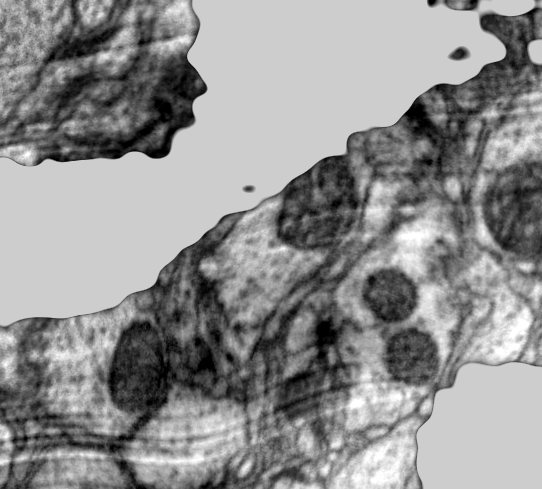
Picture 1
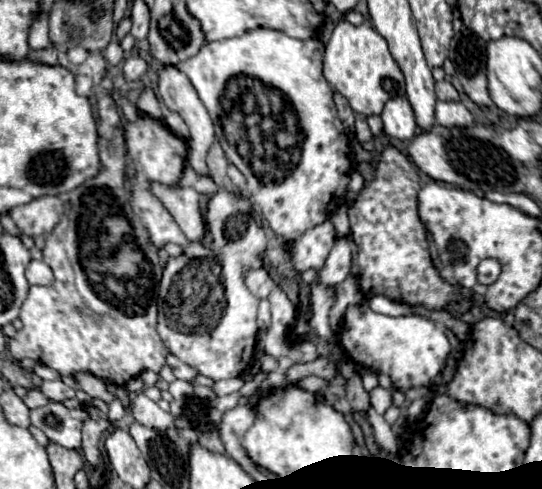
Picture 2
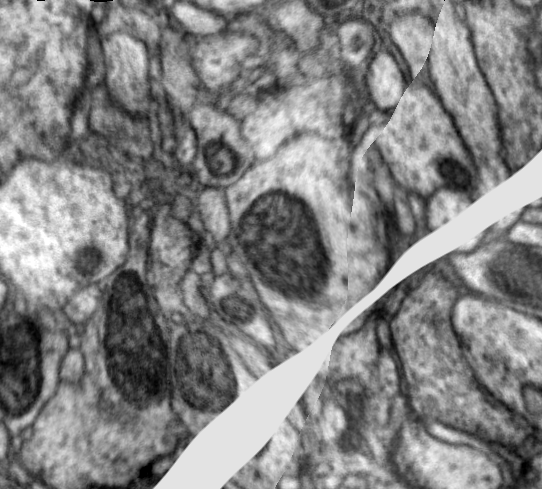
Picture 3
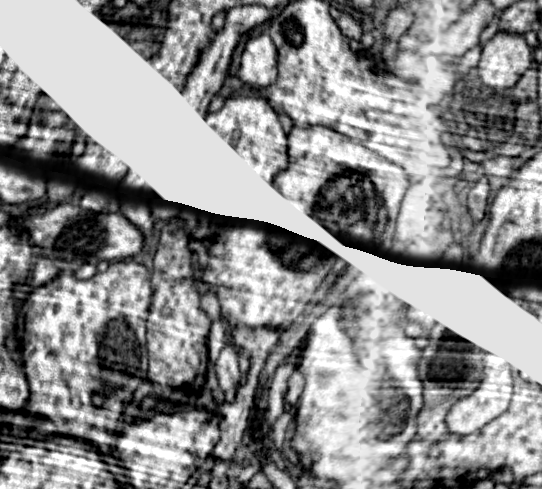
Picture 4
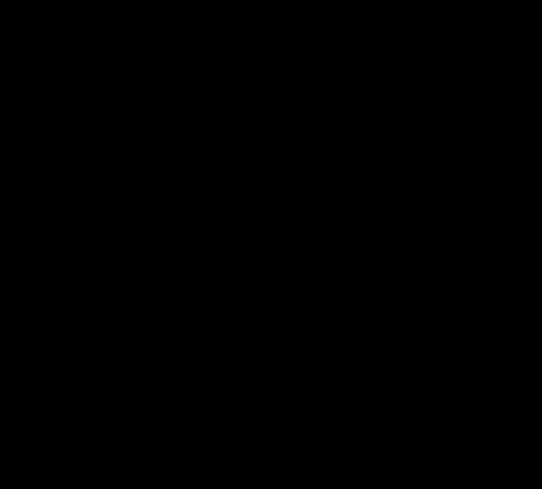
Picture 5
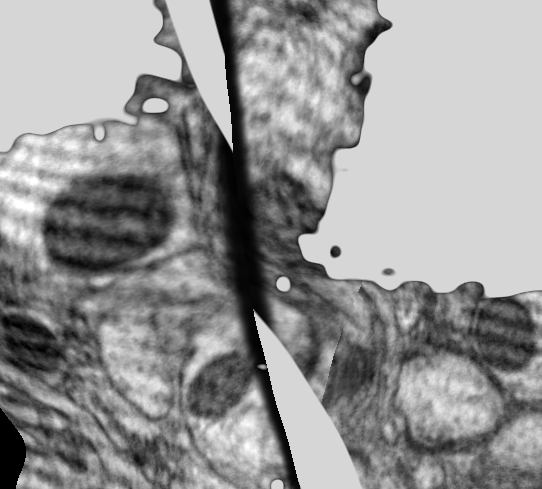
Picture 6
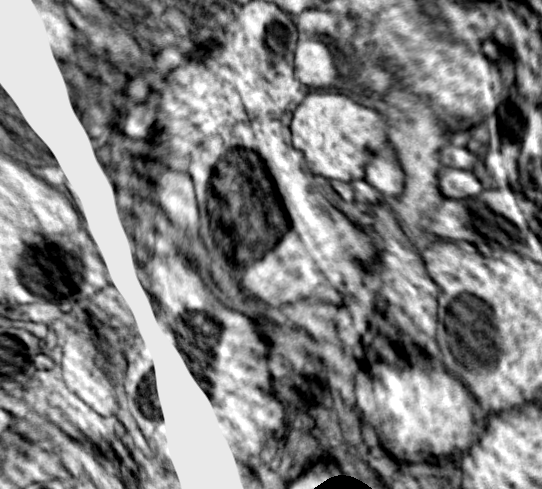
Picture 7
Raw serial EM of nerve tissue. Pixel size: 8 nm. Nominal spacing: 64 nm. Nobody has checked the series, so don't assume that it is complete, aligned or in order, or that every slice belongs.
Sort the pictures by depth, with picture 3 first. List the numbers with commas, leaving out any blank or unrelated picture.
3, 2, 4, 7, 6, 1

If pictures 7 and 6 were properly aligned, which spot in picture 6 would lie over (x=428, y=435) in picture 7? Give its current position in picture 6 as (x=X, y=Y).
(x=451, y=421)

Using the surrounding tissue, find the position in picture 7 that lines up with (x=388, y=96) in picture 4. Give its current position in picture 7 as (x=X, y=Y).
(x=195, y=84)

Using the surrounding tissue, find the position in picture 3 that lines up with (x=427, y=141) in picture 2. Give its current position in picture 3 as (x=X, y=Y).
(x=484, y=254)

